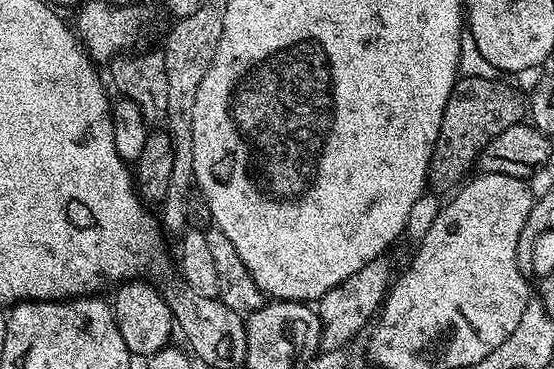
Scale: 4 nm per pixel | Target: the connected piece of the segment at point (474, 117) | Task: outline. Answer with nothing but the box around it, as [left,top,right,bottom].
[427,77,525,191]

